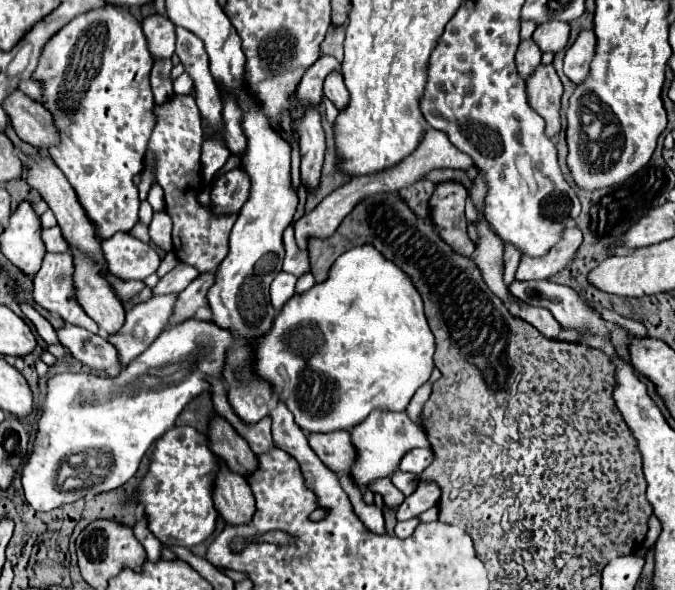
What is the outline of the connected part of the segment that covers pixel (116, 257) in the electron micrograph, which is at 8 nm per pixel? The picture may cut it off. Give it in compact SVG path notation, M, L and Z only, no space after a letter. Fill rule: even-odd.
M114 234L102 242L106 268L122 280L146 280L160 266L160 256L154 246L140 242L132 234Z

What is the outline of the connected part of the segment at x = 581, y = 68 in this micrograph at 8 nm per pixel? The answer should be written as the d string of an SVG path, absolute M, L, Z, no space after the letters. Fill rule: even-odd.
M582 30L576 42L566 50L564 54L564 74L576 84L582 82L588 74L588 64L590 58L594 56L594 46L596 46L596 36L592 30Z

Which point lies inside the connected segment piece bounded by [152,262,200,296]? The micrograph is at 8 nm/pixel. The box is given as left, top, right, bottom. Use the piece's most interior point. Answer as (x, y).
(175, 281)

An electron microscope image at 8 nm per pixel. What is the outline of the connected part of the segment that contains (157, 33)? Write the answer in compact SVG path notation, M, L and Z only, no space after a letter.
M160 14L148 16L142 22L144 34L148 38L148 46L154 58L170 58L174 54L176 48L176 32L174 32L174 24Z

